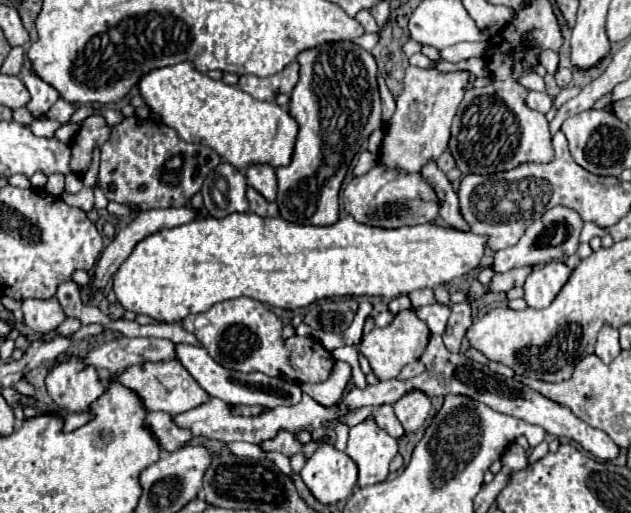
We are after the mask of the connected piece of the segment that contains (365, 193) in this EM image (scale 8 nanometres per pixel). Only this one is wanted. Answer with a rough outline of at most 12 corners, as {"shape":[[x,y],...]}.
{"shape":[[377,164],[343,190],[361,224],[435,222],[441,200],[421,174]]}

